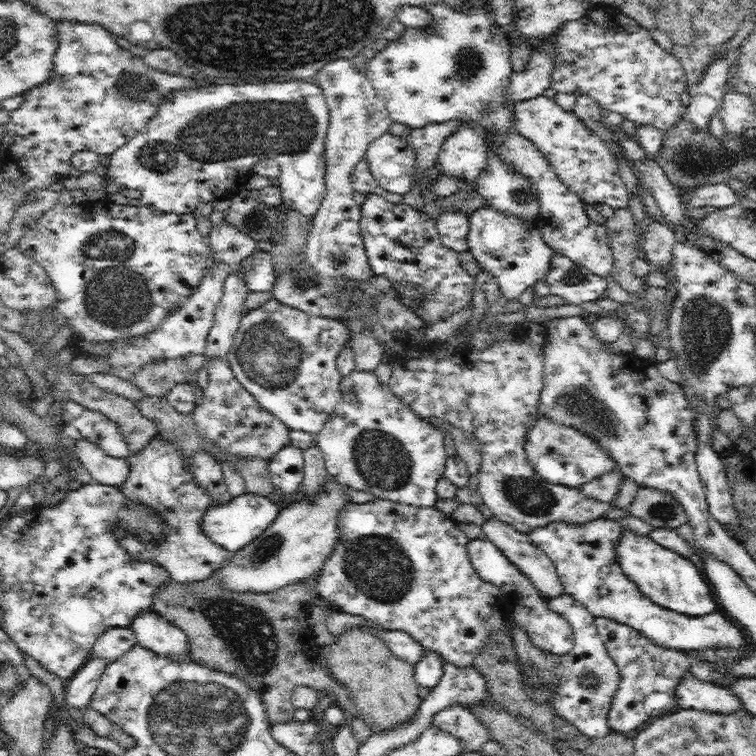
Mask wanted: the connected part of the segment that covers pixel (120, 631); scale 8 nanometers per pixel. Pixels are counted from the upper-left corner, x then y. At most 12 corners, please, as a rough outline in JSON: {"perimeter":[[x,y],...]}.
{"perimeter":[[114,626],[99,636],[92,655],[112,663],[137,639],[130,627]]}

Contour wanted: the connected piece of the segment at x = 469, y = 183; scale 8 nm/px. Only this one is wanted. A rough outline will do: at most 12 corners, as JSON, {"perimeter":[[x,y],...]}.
{"perimeter":[[460,124],[441,145],[442,175],[476,190],[488,167],[486,140]]}

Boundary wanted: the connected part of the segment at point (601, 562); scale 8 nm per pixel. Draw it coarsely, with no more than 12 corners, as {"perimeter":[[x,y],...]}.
{"perimeter":[[606,516],[529,532],[563,592],[657,646],[739,650],[723,612],[688,616],[622,571]]}

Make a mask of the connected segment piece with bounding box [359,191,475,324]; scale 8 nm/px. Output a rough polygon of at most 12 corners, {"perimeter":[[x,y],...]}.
{"perimeter":[[377,191],[359,226],[373,273],[418,287],[426,324],[471,305],[475,277],[437,220]]}

